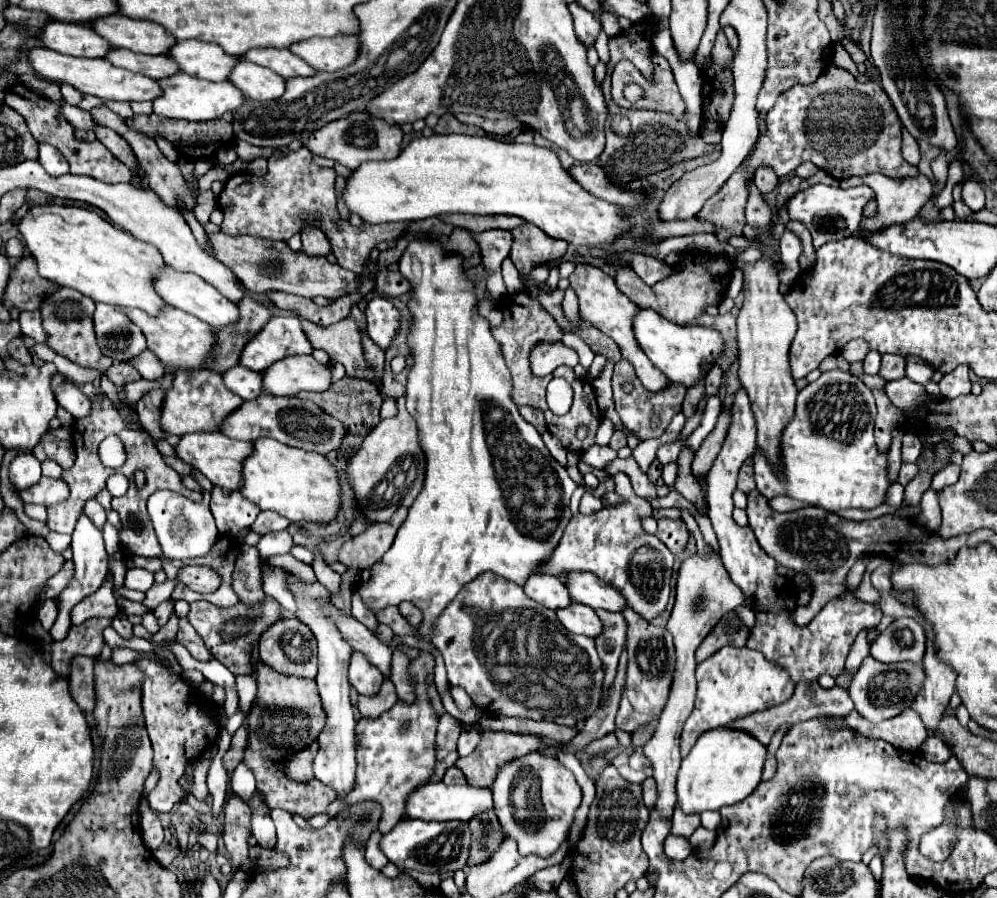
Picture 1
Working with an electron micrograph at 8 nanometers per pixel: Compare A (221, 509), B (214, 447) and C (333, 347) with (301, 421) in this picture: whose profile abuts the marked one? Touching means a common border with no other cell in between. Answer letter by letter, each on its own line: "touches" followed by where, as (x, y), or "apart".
A: apart
B: touches (234, 438)
C: apart

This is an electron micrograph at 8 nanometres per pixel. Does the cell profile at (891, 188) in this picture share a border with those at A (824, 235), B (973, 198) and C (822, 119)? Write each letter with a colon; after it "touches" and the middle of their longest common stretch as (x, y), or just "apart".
A: touches (859, 185)
B: apart
C: touches (882, 173)

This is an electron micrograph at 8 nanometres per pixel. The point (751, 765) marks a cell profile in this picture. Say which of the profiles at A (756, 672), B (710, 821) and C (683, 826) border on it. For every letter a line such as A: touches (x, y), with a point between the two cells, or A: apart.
A: touches (700, 736)
B: touches (709, 810)
C: touches (685, 813)

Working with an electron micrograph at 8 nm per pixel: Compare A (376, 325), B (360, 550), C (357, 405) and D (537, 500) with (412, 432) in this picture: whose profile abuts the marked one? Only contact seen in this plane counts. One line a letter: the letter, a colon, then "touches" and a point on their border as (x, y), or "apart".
A: apart
B: touches (391, 515)
C: touches (372, 428)
D: touches (420, 447)

